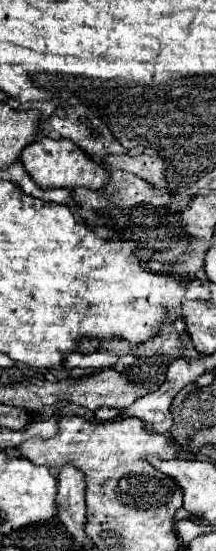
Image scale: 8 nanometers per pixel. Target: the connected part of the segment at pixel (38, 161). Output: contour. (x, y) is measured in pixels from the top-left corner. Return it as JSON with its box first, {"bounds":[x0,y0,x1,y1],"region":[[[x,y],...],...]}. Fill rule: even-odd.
{"bounds":[20,136,108,190],"region":[[[42,136],[40,140],[28,144],[22,154],[20,160],[26,168],[26,172],[32,176],[32,180],[44,188],[72,188],[72,186],[86,186],[90,190],[98,190],[108,182],[108,172],[102,168],[102,164],[92,162],[74,142],[66,140],[66,138],[50,138],[50,136]]]}

